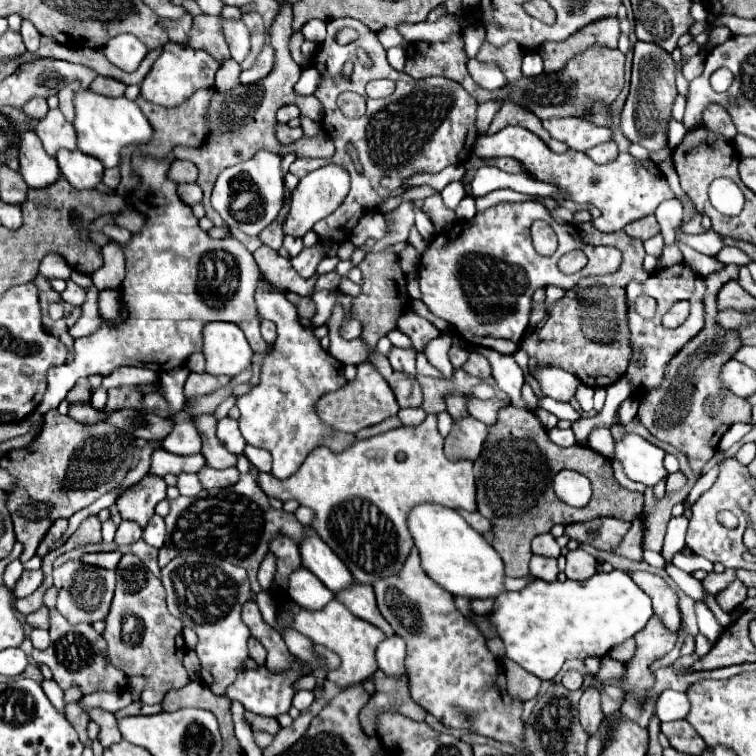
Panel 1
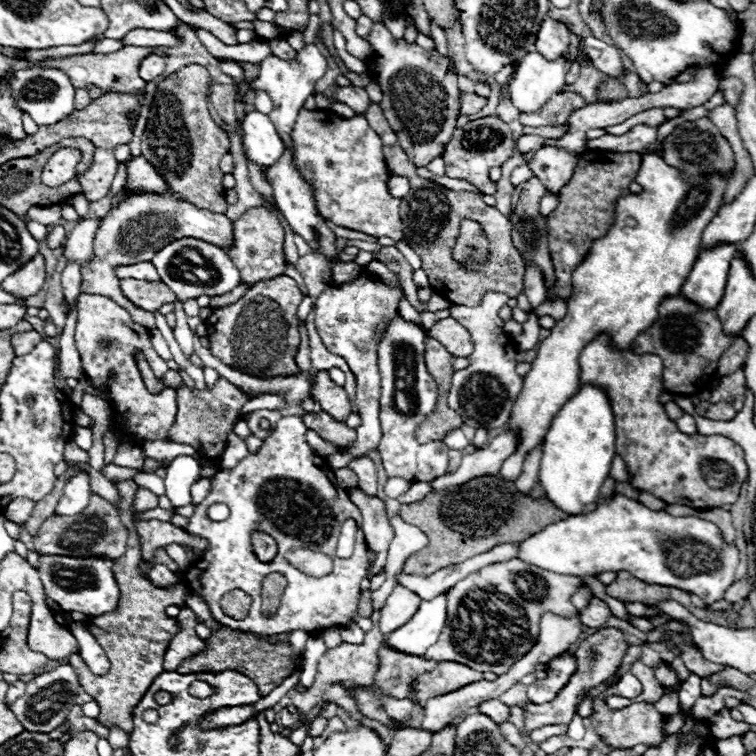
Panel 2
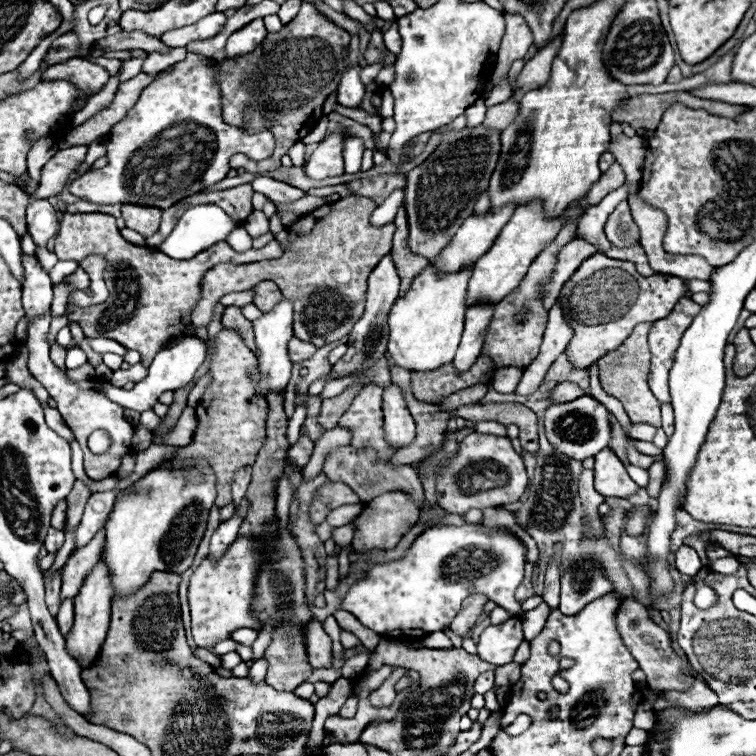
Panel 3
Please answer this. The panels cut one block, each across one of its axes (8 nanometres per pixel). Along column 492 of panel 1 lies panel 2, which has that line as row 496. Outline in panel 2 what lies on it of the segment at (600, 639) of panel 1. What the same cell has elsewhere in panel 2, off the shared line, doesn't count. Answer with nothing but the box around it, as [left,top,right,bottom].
[518,494,738,604]

